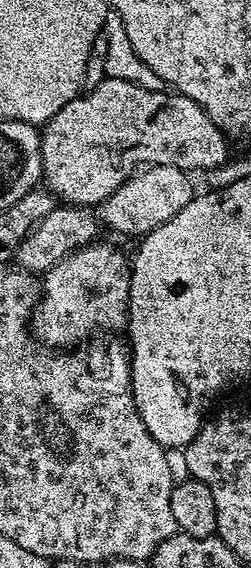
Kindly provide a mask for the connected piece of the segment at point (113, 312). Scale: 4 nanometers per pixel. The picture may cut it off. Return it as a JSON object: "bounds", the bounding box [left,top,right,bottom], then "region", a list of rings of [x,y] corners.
{"bounds":[37,239,131,347],"region":[[[104,239],[96,240],[61,259],[41,277],[37,321],[42,344],[47,347],[75,347],[94,329],[120,329],[127,323],[131,266],[129,257]]]}

